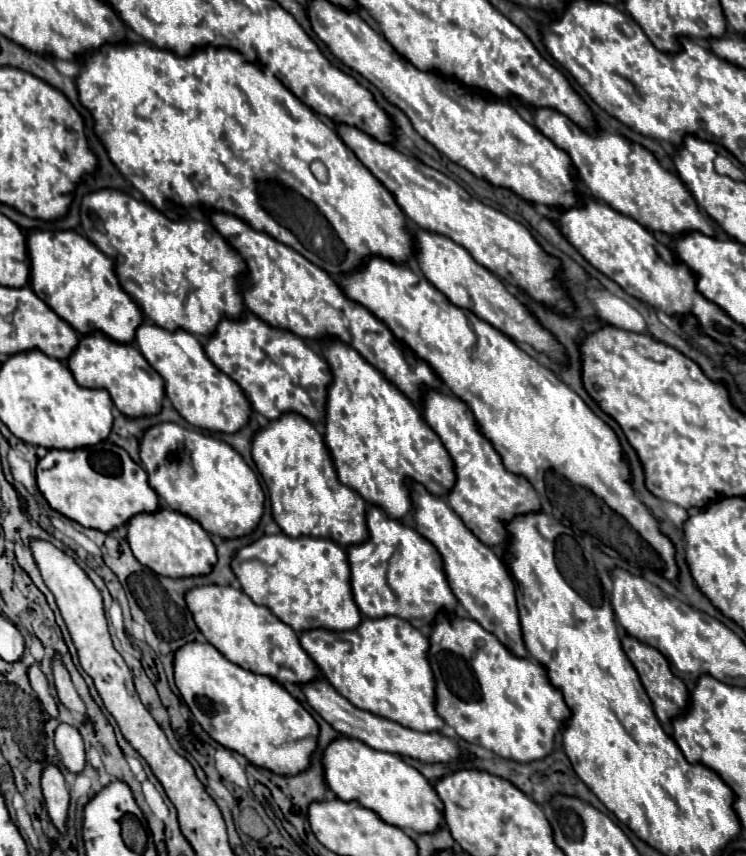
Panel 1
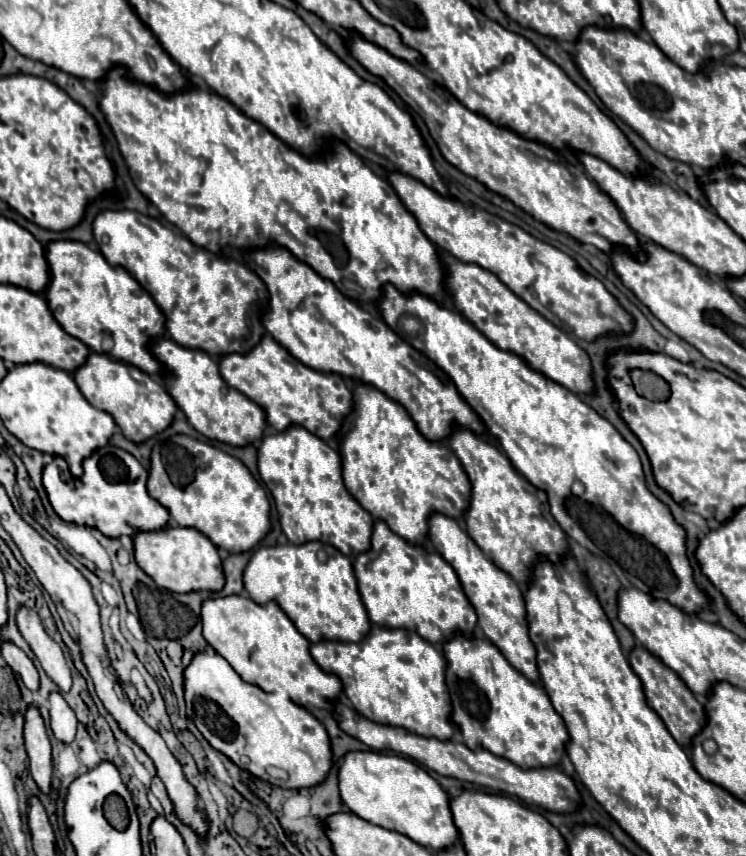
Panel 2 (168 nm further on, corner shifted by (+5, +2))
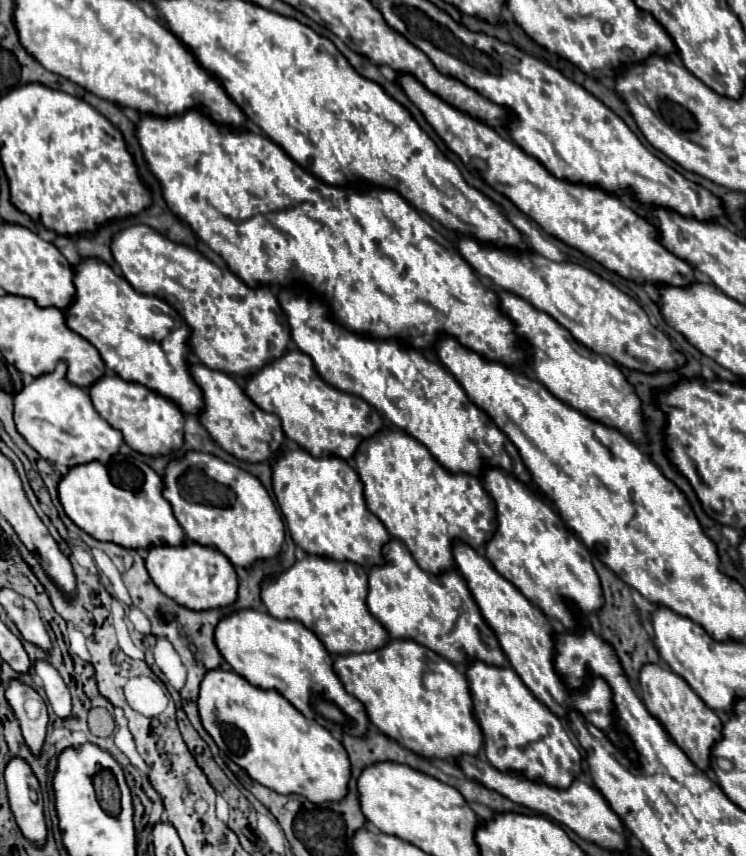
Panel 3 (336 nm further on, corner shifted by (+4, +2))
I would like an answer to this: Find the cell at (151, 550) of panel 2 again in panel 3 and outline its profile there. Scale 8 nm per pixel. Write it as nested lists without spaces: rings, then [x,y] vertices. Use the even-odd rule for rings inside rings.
[[[185,542],[183,546],[153,546],[145,560],[147,572],[155,586],[177,604],[189,610],[215,610],[231,606],[237,598],[237,574],[233,564],[215,548]]]

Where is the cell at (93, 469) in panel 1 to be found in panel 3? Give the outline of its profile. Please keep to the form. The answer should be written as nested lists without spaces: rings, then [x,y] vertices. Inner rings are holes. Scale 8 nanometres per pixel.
[[[121,456],[121,462],[89,462],[69,470],[59,482],[59,500],[67,516],[97,540],[123,548],[181,546],[185,532],[173,516],[171,504],[163,498],[163,478],[145,462]]]

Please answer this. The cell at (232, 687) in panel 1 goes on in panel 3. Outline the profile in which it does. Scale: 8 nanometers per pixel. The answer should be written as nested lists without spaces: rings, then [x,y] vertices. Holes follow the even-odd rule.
[[[223,668],[207,672],[201,682],[199,714],[205,730],[237,766],[253,780],[283,796],[303,796],[309,802],[339,802],[351,778],[345,746],[329,730],[307,720],[279,692],[251,686],[243,676]]]

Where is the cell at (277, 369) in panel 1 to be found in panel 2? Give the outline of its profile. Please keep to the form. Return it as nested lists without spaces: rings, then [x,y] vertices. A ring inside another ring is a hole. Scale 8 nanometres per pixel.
[[[264,334],[262,340],[246,354],[234,352],[220,356],[220,376],[228,386],[256,402],[266,412],[266,422],[278,432],[298,424],[312,430],[318,438],[328,440],[340,430],[342,418],[352,410],[352,390],[340,374],[326,374],[304,366],[270,334]]]

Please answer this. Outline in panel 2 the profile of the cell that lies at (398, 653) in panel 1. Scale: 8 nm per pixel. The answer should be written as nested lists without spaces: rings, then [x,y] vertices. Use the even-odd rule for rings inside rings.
[[[372,624],[360,642],[316,642],[310,644],[310,654],[324,672],[340,678],[346,698],[360,716],[438,740],[454,736],[456,726],[450,722],[452,710],[444,682],[444,656],[416,632]]]

